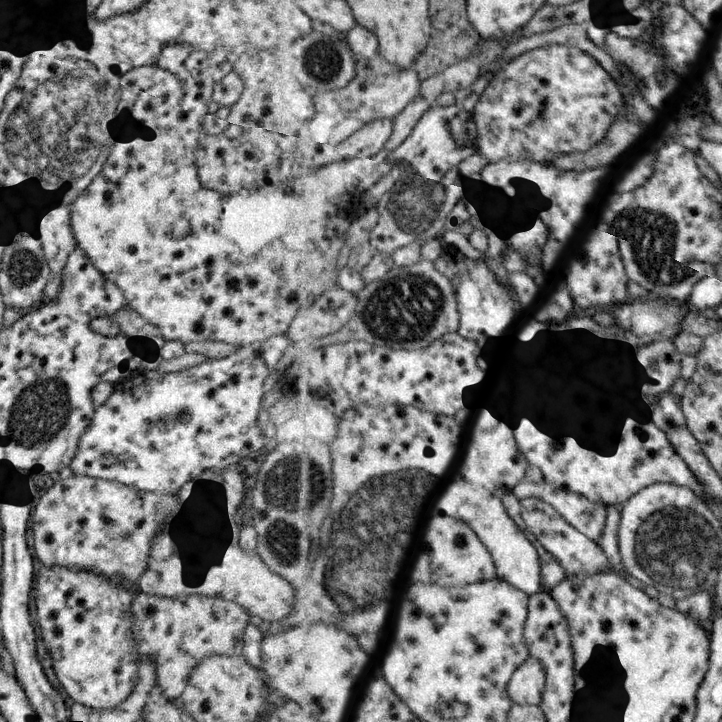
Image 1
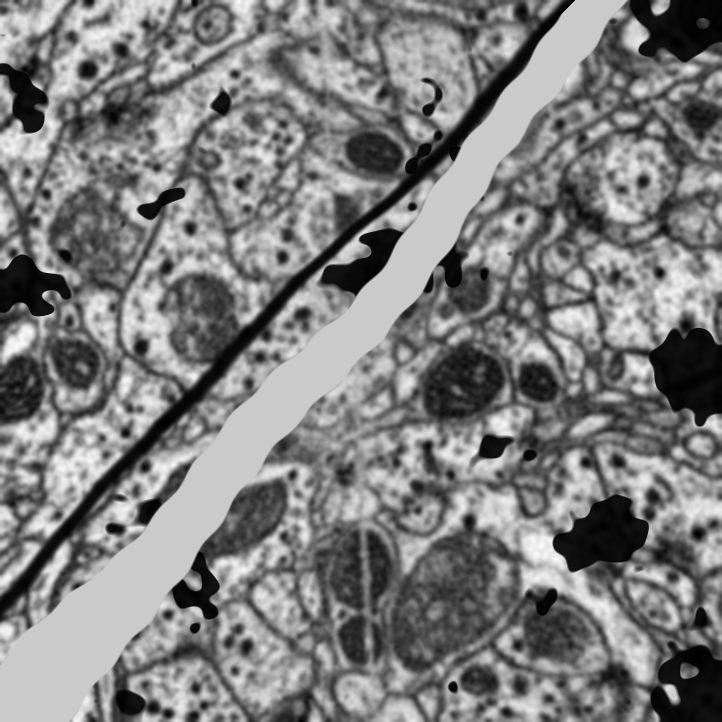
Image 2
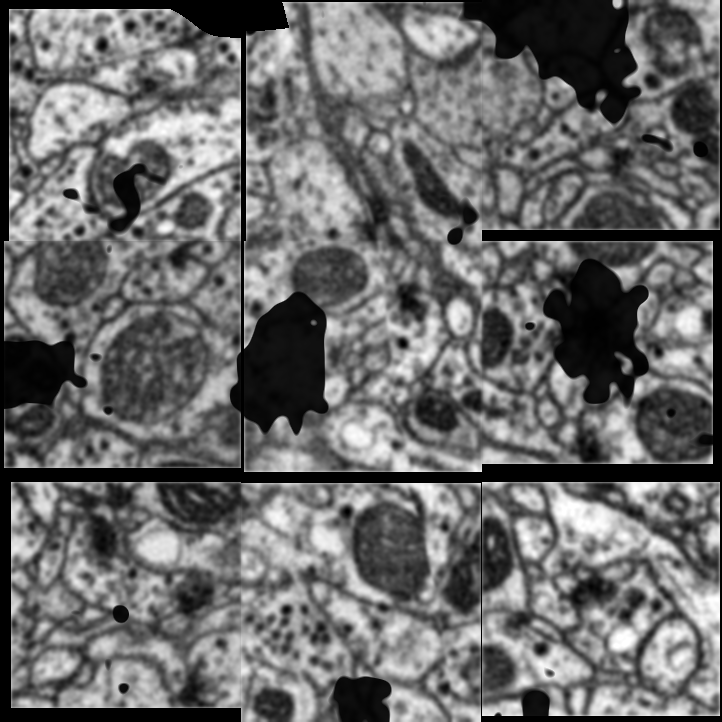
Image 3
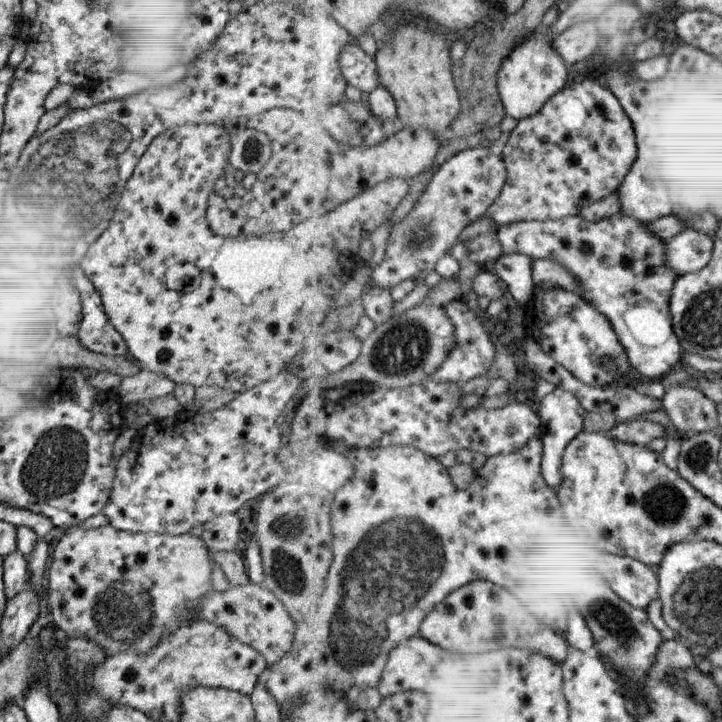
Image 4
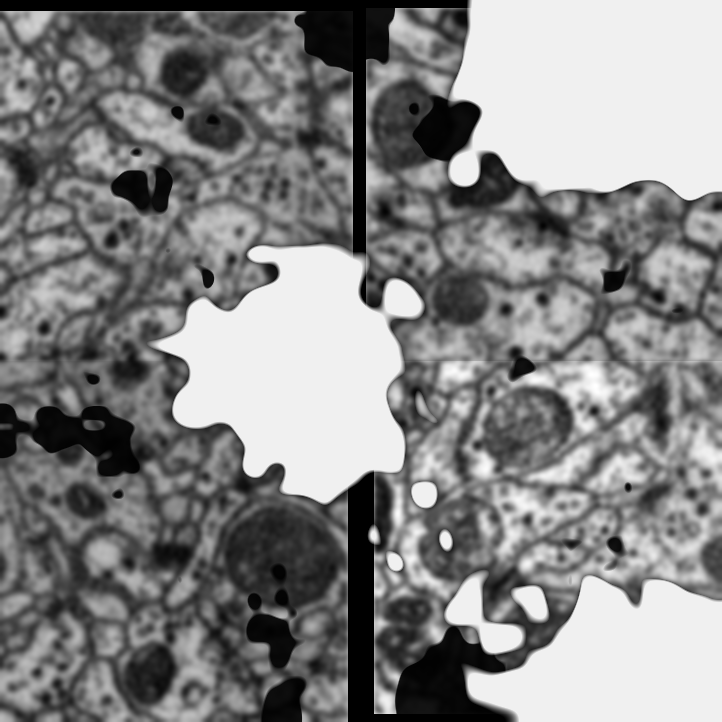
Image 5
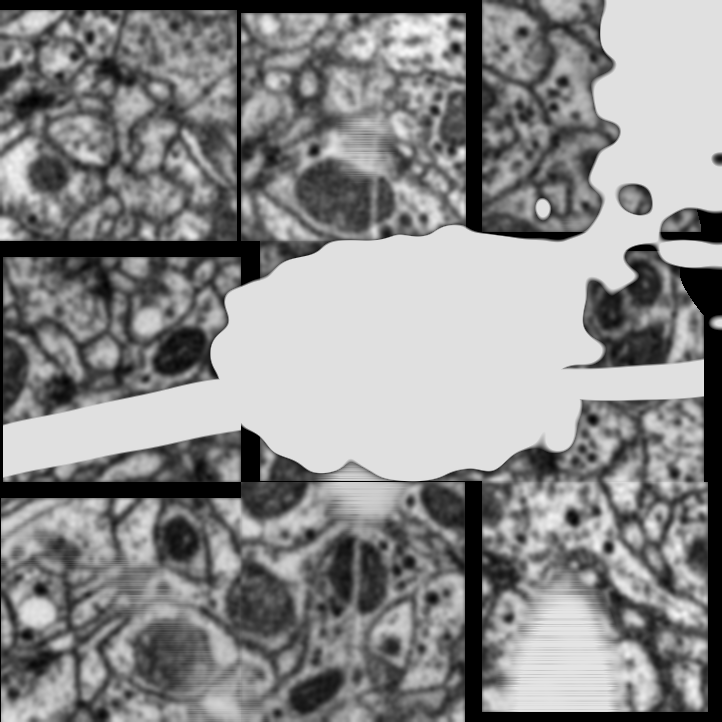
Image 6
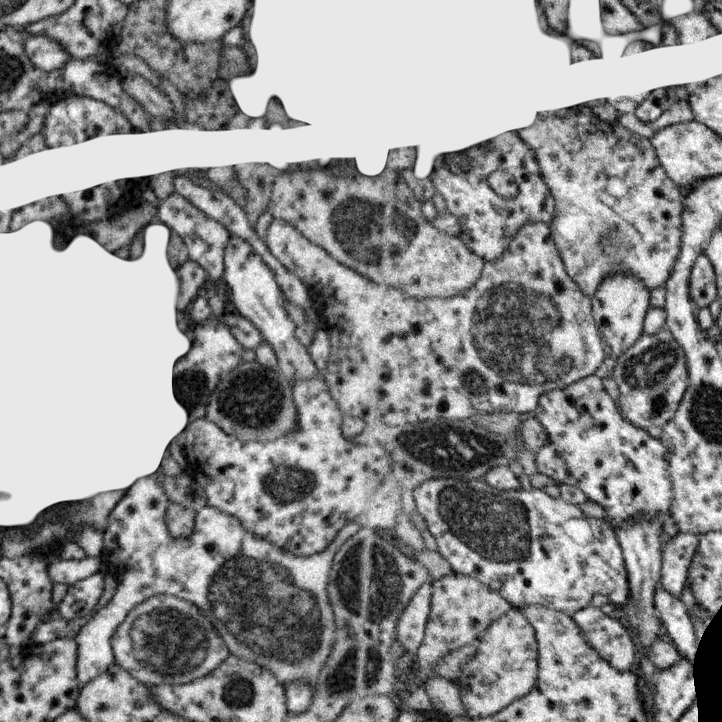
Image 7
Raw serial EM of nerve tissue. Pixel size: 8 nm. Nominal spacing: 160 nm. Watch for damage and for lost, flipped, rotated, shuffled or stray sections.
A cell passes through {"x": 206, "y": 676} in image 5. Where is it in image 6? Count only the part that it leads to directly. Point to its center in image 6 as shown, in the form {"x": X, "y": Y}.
{"x": 162, "y": 296}

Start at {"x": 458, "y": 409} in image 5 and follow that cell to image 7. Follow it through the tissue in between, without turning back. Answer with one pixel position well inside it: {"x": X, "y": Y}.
{"x": 597, "y": 235}

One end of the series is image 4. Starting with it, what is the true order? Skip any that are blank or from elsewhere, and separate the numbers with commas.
4, 1, 2, 7, 6, 3, 5

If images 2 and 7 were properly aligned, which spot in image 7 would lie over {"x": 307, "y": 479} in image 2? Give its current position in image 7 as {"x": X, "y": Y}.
{"x": 424, "y": 484}

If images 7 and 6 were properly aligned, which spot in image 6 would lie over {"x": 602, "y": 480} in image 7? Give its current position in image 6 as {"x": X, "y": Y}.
{"x": 588, "y": 463}

